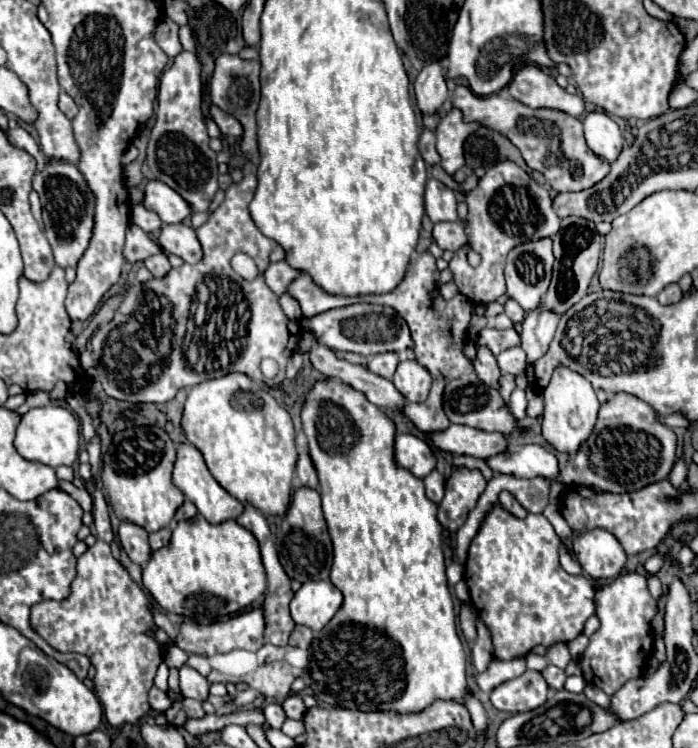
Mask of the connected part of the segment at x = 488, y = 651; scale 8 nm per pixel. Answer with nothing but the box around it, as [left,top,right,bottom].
[472,613,492,671]

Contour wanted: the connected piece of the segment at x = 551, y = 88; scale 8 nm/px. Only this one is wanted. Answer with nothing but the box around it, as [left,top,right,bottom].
[508,65,586,117]

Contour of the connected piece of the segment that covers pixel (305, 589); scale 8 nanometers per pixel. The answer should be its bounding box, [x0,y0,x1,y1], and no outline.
[290,581,342,631]

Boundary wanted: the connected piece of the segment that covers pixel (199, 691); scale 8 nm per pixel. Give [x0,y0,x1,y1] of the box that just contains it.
[180,667,208,703]

